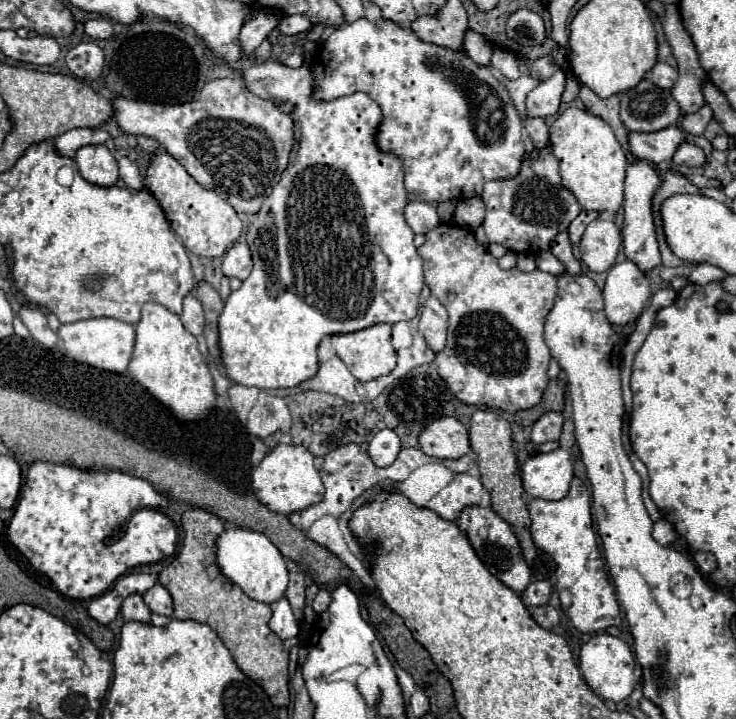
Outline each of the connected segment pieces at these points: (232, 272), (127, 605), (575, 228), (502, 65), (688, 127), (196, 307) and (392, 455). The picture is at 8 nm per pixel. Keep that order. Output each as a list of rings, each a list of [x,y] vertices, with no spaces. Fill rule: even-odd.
[[[233,244],[223,258],[221,270],[227,278],[239,278],[245,280],[251,274],[251,252],[247,244]]]
[[[131,594],[121,604],[121,614],[125,620],[137,620],[137,622],[149,622],[151,610],[143,602],[141,594]]]
[[[581,210],[581,214],[571,222],[571,226],[569,226],[569,242],[571,242],[573,246],[579,244],[581,236],[583,236],[583,232],[585,232],[585,228],[587,228],[587,224],[593,222],[595,218],[597,218],[597,212]]]
[[[495,50],[493,52],[493,60],[491,64],[509,80],[515,80],[519,78],[519,66],[517,66],[517,60],[513,54],[509,54],[507,50]]]
[[[705,104],[695,114],[688,114],[683,117],[682,129],[691,136],[703,136],[703,132],[705,132],[711,118],[713,118],[713,110]]]
[[[191,294],[183,300],[183,312],[181,312],[181,322],[185,326],[187,332],[191,332],[193,336],[201,336],[203,334],[203,308],[201,302],[197,298],[193,298]]]
[[[385,428],[385,430],[377,432],[375,438],[369,442],[367,454],[371,456],[371,460],[377,468],[387,468],[395,462],[399,450],[401,450],[401,446],[399,446],[397,434],[393,430]]]

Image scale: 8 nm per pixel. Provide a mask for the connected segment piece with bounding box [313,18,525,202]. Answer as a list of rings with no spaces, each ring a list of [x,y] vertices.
[[[359,18],[353,24],[337,28],[323,42],[321,54],[313,64],[313,76],[317,80],[315,98],[335,100],[353,92],[365,92],[381,106],[383,122],[377,134],[377,144],[381,150],[401,156],[405,162],[405,188],[417,200],[445,202],[453,198],[475,198],[483,192],[485,182],[511,178],[521,166],[525,154],[521,138],[523,124],[501,80],[491,68],[475,64],[465,52],[417,40],[409,26],[383,18],[377,20],[377,24]]]

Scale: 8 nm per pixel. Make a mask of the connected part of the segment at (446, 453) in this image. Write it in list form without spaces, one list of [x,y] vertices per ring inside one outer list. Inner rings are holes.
[[[439,418],[421,434],[421,450],[439,460],[457,460],[471,450],[469,430],[457,418]]]

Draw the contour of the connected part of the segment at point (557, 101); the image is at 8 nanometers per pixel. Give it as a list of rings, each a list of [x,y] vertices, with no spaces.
[[[559,68],[549,80],[541,82],[533,92],[527,96],[527,114],[529,116],[553,116],[561,108],[561,96],[565,92],[565,74]]]

